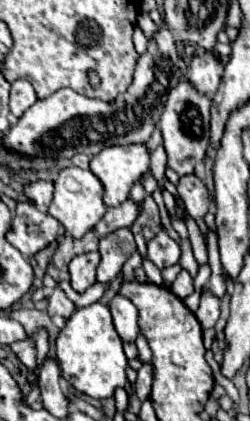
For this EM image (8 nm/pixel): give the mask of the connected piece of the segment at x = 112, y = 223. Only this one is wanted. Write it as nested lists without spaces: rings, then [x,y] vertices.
[[[128,198],[120,206],[108,208],[108,212],[104,214],[104,218],[98,222],[96,230],[100,232],[100,236],[106,236],[108,232],[118,230],[118,228],[130,228],[132,222],[136,220],[140,208],[142,208],[142,202],[134,202],[132,198]]]

